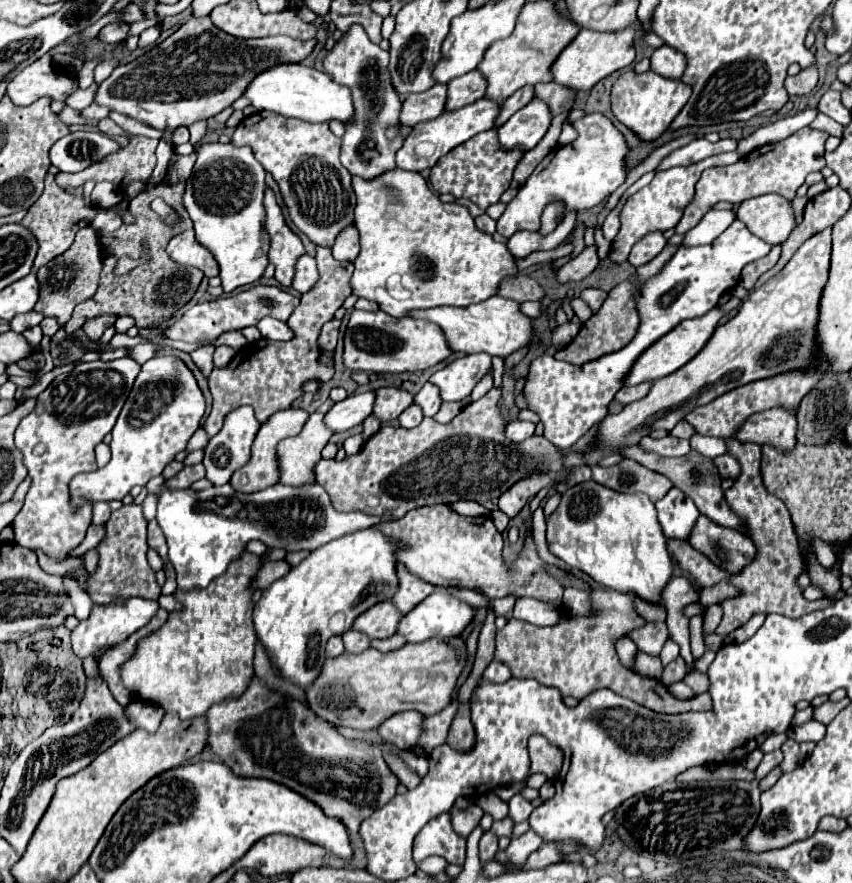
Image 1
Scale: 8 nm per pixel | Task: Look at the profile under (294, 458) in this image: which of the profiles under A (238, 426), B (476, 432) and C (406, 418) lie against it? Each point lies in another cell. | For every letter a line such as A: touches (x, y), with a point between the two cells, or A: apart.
A: apart
B: touches (315, 471)
C: apart

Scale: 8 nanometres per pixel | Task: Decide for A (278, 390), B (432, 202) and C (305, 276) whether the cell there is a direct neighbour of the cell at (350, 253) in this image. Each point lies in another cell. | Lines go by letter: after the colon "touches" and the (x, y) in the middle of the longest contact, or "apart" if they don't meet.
A: touches (339, 259)
B: touches (358, 241)
C: apart

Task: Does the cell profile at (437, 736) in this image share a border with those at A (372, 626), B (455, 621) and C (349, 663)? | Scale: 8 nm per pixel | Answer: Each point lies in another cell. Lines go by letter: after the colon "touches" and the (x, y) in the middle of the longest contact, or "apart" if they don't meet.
A: apart
B: apart
C: touches (439, 711)

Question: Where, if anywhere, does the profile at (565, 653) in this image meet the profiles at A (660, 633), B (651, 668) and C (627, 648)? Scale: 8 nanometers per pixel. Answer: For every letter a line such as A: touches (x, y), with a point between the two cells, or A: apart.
A: touches (637, 629)
B: touches (645, 676)
C: touches (617, 653)

